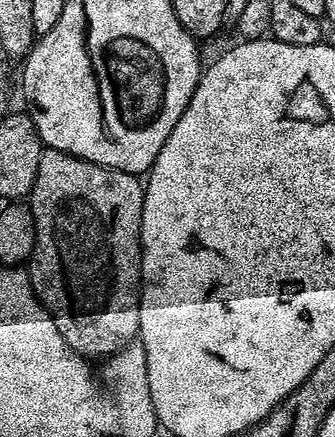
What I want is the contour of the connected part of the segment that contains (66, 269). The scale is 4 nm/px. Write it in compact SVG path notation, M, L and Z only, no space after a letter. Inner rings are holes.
M44 148L30 193L36 241L26 271L34 294L54 317L58 334L80 356L92 362L121 352L140 334L140 227L144 184L139 175Z

